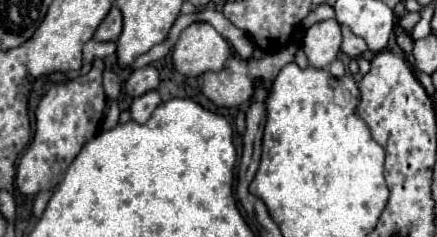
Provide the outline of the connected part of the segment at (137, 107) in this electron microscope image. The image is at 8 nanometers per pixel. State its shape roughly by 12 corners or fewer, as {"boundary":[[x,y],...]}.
{"boundary":[[155,90],[135,98],[131,104],[131,120],[147,122],[161,104]]}

